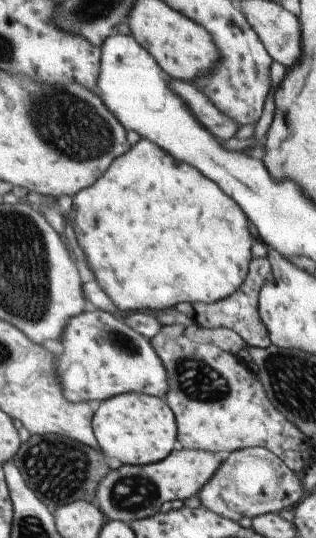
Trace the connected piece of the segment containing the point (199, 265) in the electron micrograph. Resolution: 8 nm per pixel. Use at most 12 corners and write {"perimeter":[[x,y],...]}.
{"perimeter":[[150,140],[73,195],[121,314],[210,304],[254,242],[234,200]]}

